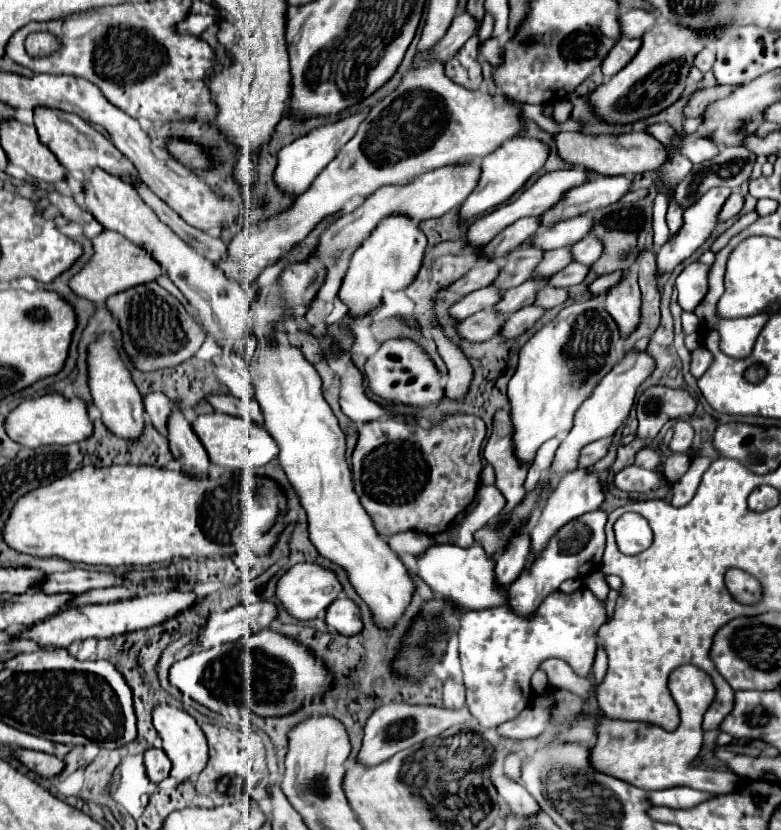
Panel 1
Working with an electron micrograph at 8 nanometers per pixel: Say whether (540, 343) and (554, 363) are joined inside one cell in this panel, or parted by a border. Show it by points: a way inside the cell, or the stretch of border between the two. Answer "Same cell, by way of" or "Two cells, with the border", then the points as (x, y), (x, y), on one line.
Same cell, by way of (549, 353)

